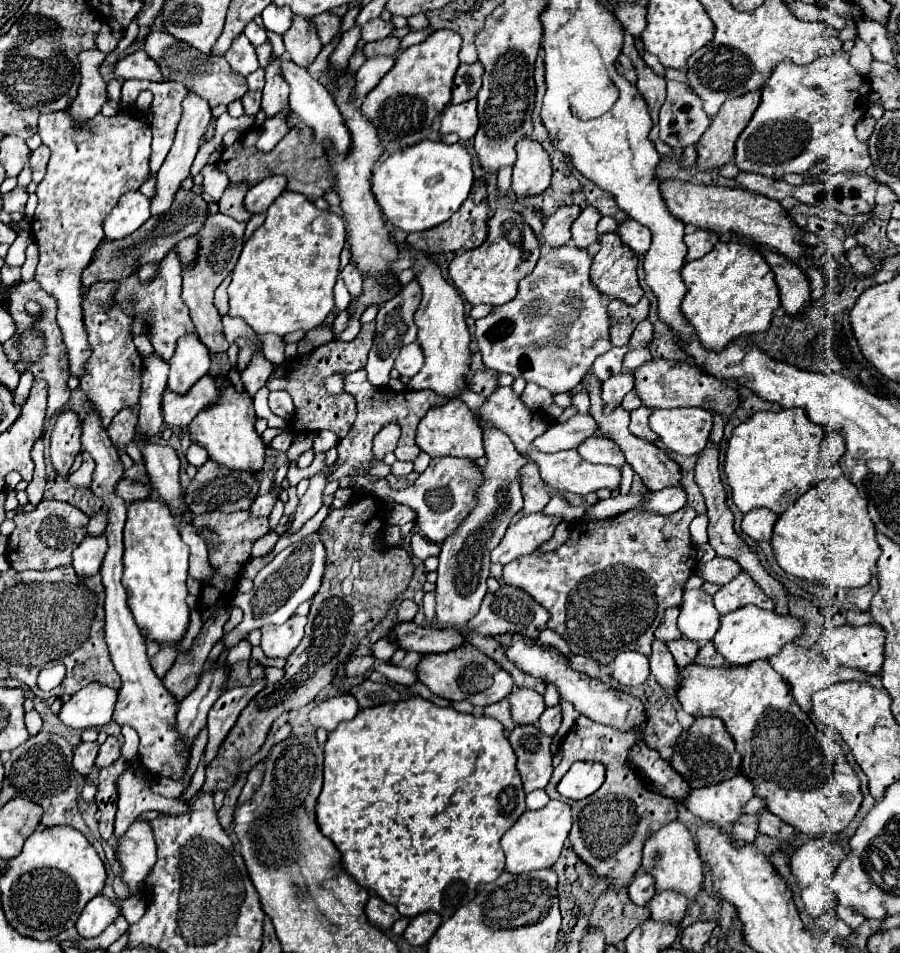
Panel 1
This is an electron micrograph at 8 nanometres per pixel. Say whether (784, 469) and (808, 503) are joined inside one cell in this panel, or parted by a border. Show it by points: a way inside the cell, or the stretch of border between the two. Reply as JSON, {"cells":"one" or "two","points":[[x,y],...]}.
{"cells":"two","points":[[763,508],[781,515],[787,508],[796,504],[800,495],[805,494],[815,484],[822,482],[824,479]]}

